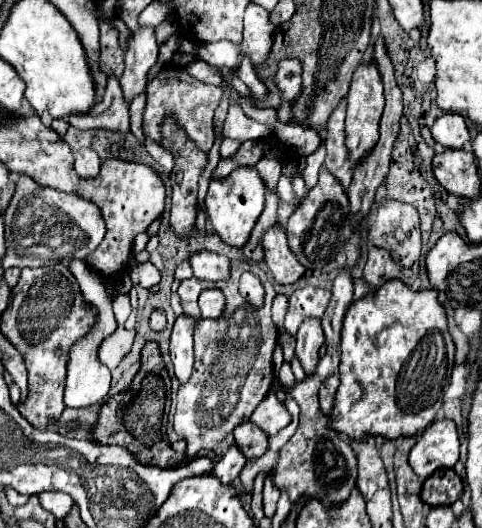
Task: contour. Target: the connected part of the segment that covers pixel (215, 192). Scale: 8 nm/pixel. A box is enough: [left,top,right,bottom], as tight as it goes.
[205,167,265,249]

